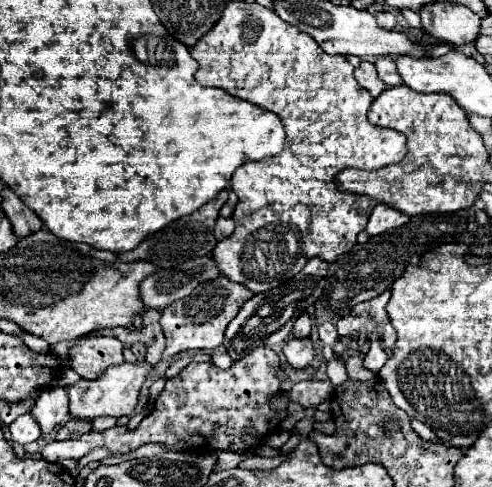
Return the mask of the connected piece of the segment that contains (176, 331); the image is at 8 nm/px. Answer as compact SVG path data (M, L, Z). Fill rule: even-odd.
M219 275L217 279L213 279L213 283L209 281L209 289L205 289L203 293L193 293L185 299L171 303L161 315L161 327L163 327L163 333L167 339L167 347L163 351L163 361L171 359L177 353L191 351L191 349L219 347L223 343L227 325L231 323L231 319L237 317L241 305L249 297L253 297L253 293L245 285L233 283L225 275Z

